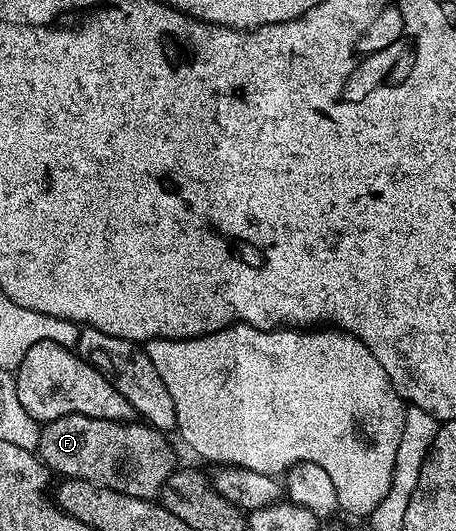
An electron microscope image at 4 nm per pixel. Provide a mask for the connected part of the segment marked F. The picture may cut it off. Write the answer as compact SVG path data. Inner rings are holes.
M68 415L44 424L40 428L36 454L50 472L66 479L82 479L91 481L100 487L115 489L124 495L140 499L156 500L165 482L173 476L173 447L168 443L166 432L157 431L144 421L122 421L120 419L100 419L86 415Z

